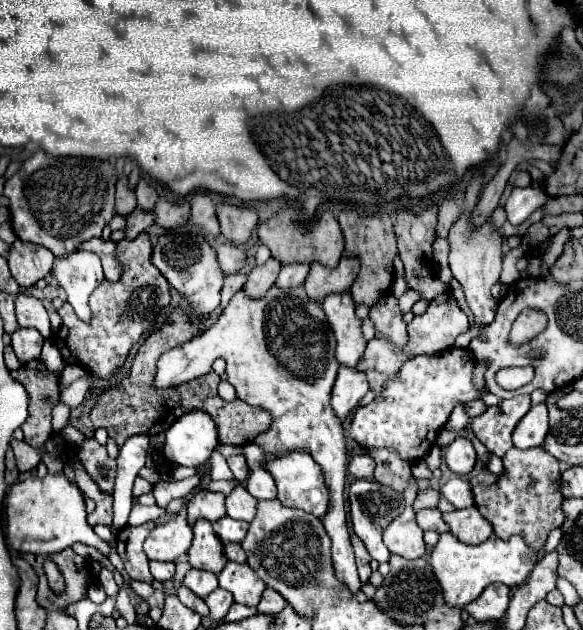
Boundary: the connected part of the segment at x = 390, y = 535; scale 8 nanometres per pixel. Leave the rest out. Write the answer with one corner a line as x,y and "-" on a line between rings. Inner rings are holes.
416,478
406,486
404,490
404,502
406,510
386,526
384,530
384,544
392,554
398,554
402,558
422,558
426,554
426,544
422,540
422,530
414,520
412,502
416,498

